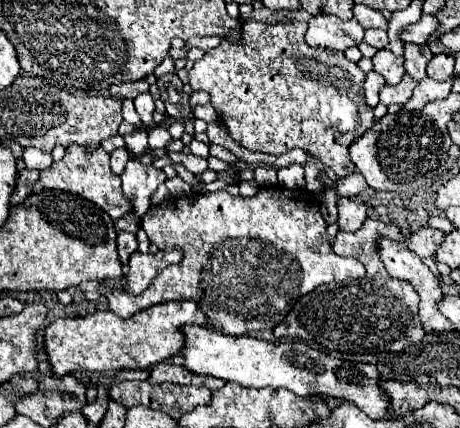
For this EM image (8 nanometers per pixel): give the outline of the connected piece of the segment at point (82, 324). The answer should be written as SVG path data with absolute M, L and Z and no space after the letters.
M192 300L164 302L164 304L152 306L148 310L142 310L128 320L124 320L108 310L94 312L84 318L66 318L66 320L52 322L46 328L46 352L48 352L48 360L52 364L52 372L58 378L66 376L68 372L112 372L112 370L122 370L122 368L150 368L150 366L156 366L158 362L168 360L170 356L178 354L184 348L182 328L186 324L210 326L210 318Z

